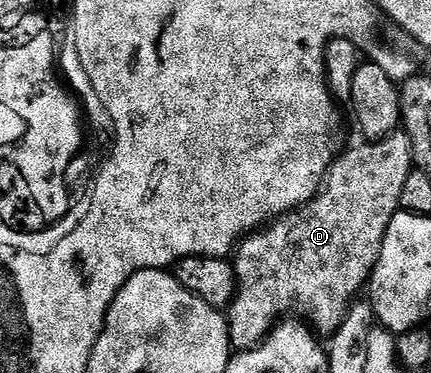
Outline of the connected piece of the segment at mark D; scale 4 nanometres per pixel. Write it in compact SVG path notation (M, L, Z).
M403 131L391 133L389 137L383 137L381 141L370 141L359 143L353 149L348 149L344 154L337 156L328 168L328 173L324 176L324 184L320 186L320 192L310 198L305 205L298 209L293 209L291 213L285 213L283 217L277 217L271 223L265 224L259 231L253 231L241 240L234 250L234 266L236 270L236 296L231 305L226 310L228 319L228 338L233 350L243 351L254 349L263 342L264 338L276 328L281 319L289 315L295 315L303 319L321 338L330 339L342 327L342 319L346 319L348 308L352 302L357 300L360 288L367 286L372 280L372 272L378 263L378 255L382 251L382 243L386 239L386 231L390 227L390 219L401 212L400 200L402 199L402 187L406 183L406 175L414 168L414 158L412 156L412 144L408 134Z

